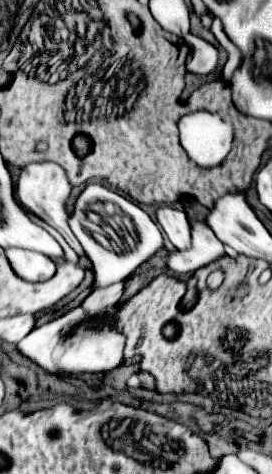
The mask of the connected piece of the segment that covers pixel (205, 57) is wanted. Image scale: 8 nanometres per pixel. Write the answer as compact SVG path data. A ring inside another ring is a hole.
M184 36L184 40L190 44L192 48L192 54L188 56L188 62L186 62L186 68L188 72L194 72L194 74L210 74L214 72L216 64L218 64L218 50L216 46L212 46L210 42L198 38L198 36Z

